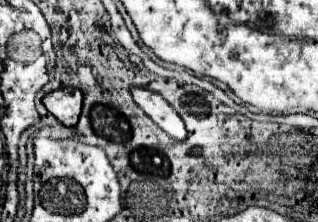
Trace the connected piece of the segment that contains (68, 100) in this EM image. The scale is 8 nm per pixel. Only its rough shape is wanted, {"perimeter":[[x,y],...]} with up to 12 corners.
{"perimeter":[[61,87],[43,97],[43,105],[63,125],[79,121],[83,95]]}

